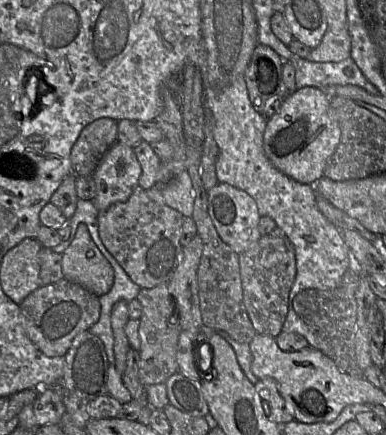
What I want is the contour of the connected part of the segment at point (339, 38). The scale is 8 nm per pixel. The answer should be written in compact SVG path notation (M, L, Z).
M347 28L339 33L329 29L321 43L309 53L307 60L312 62L340 62L350 56L351 37Z

